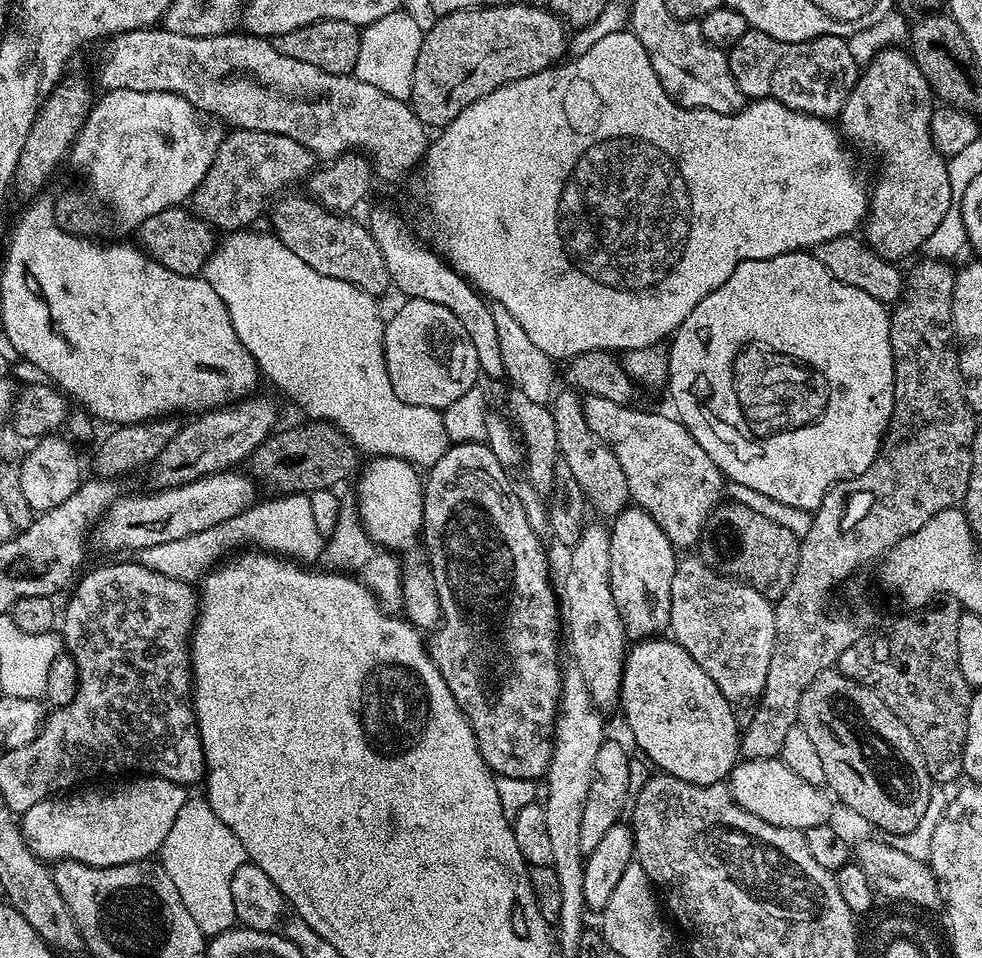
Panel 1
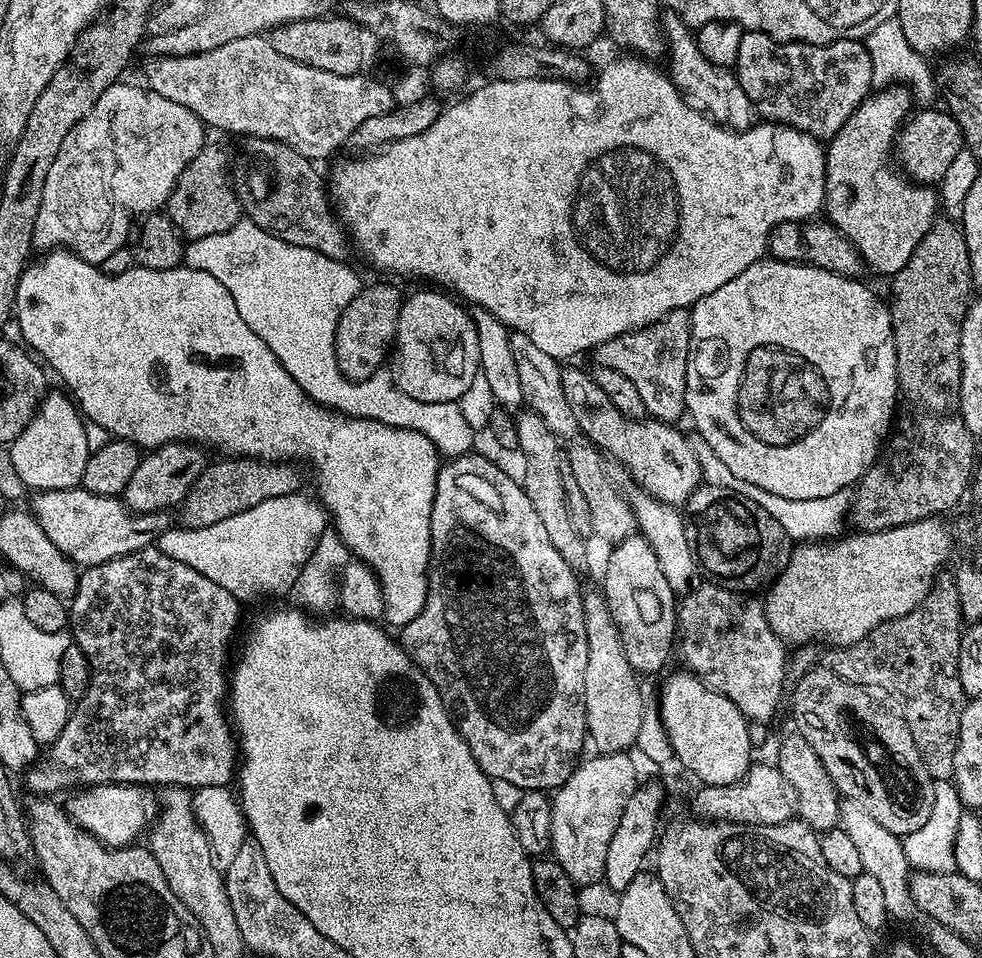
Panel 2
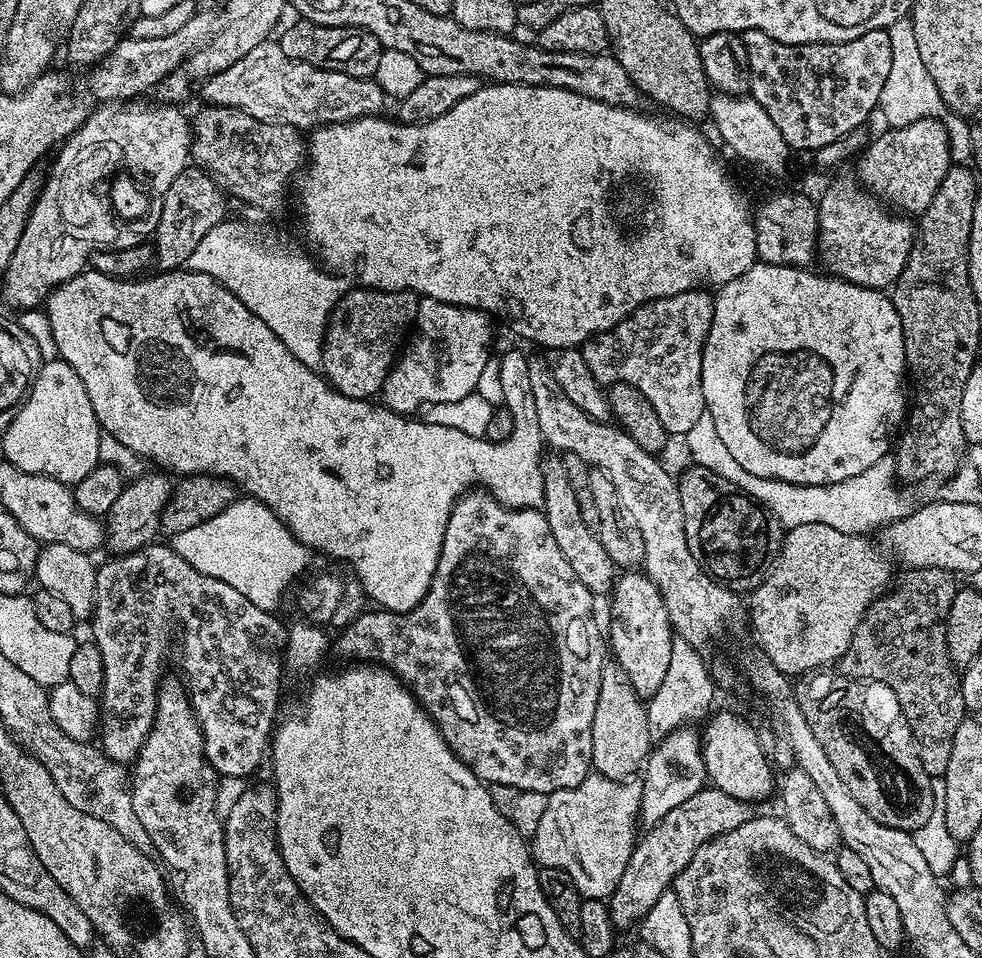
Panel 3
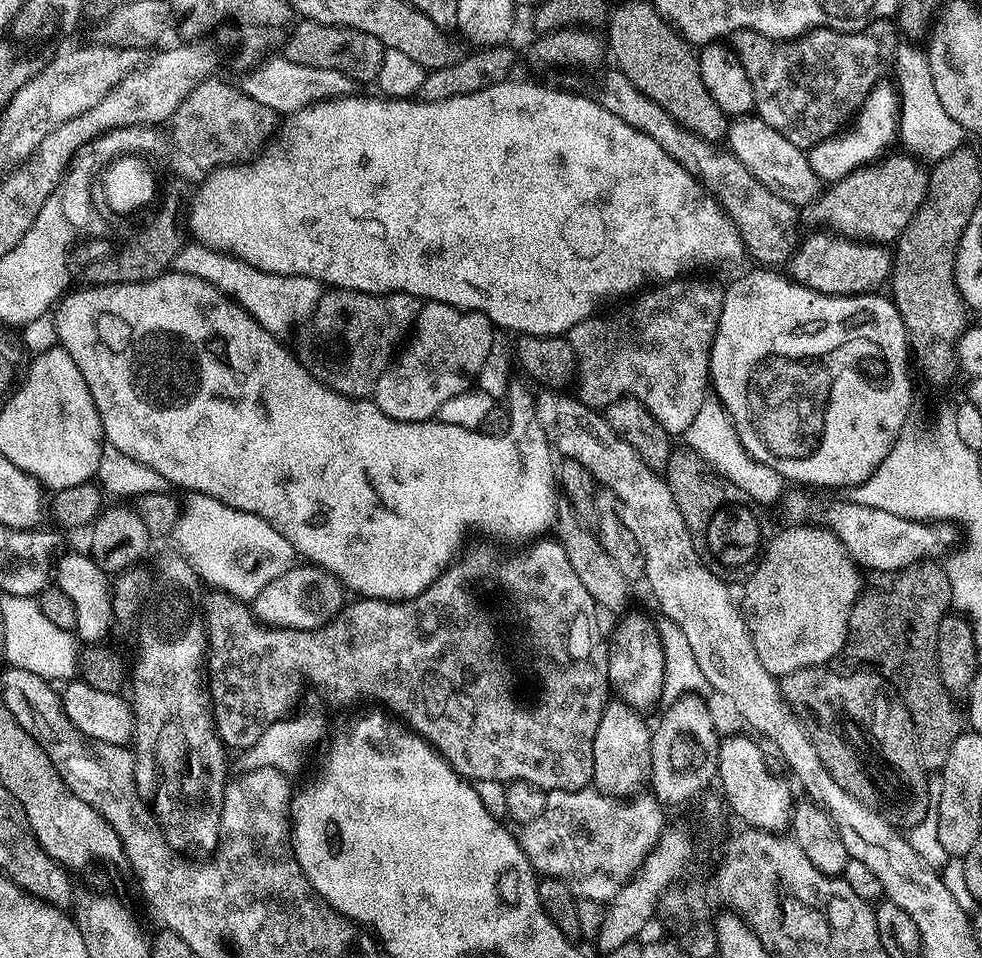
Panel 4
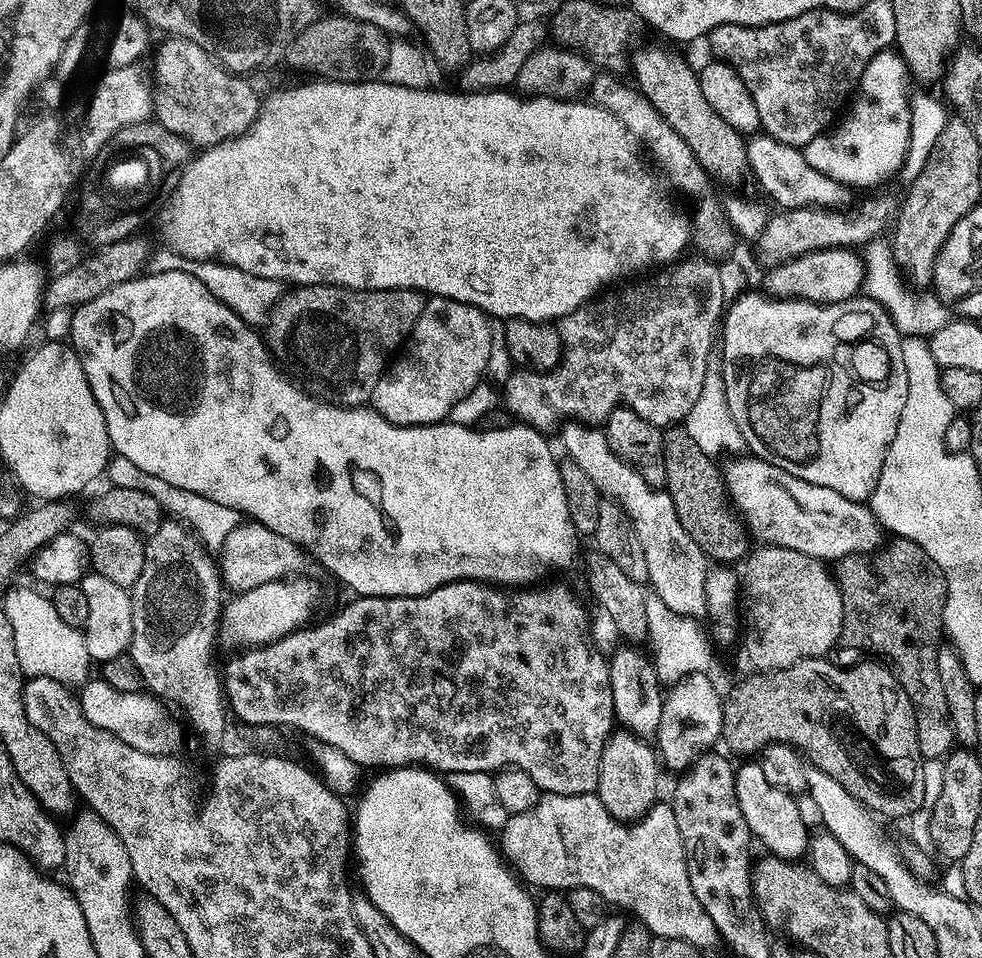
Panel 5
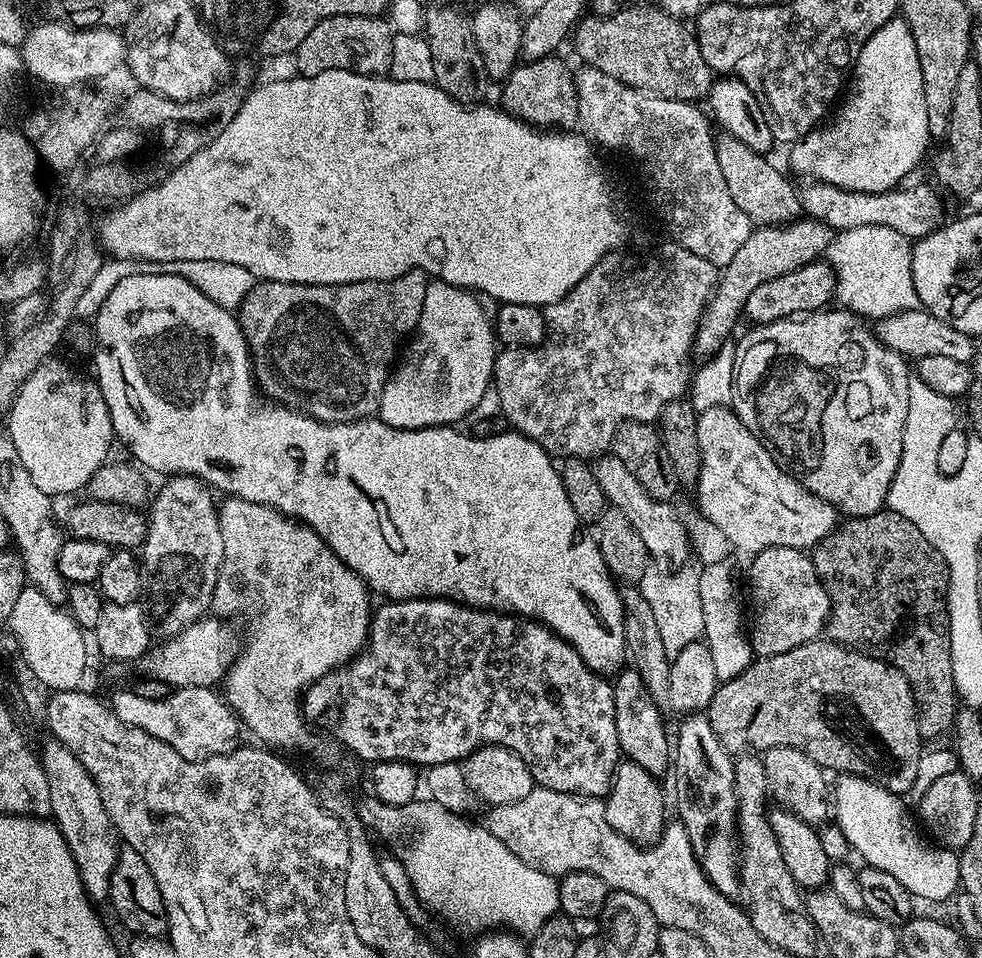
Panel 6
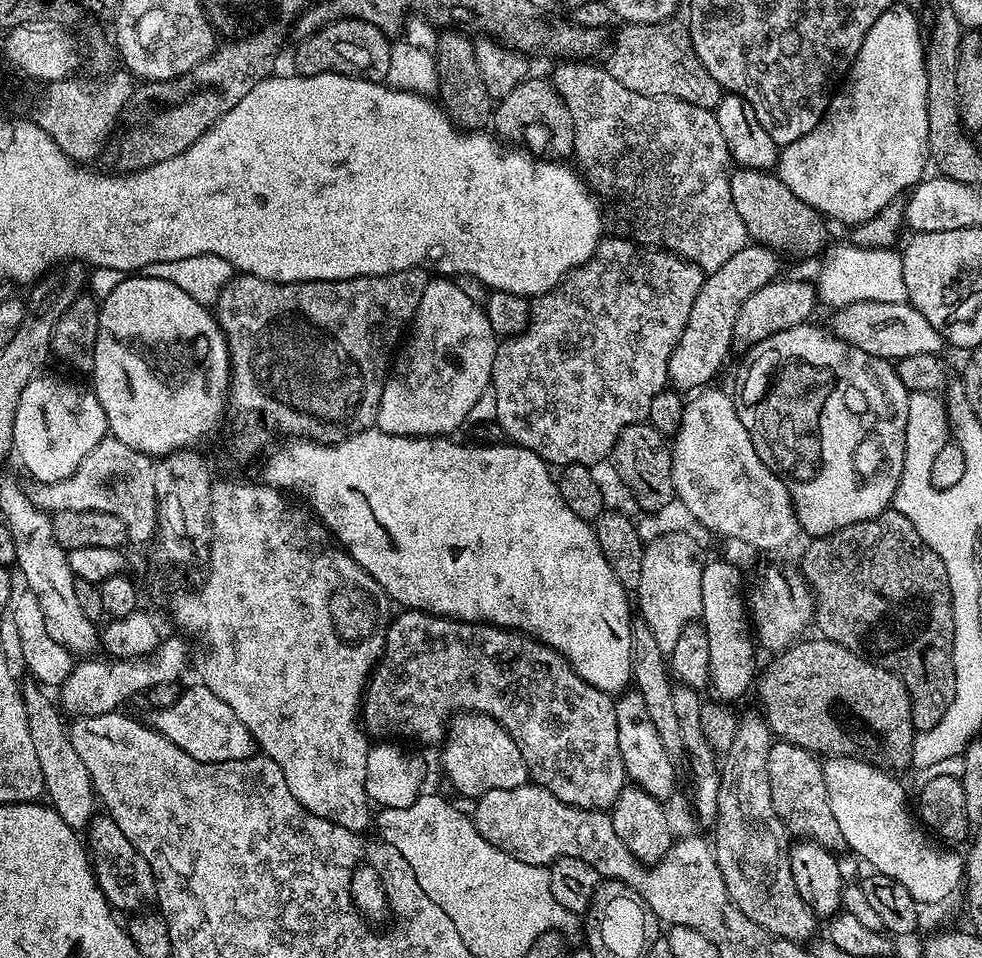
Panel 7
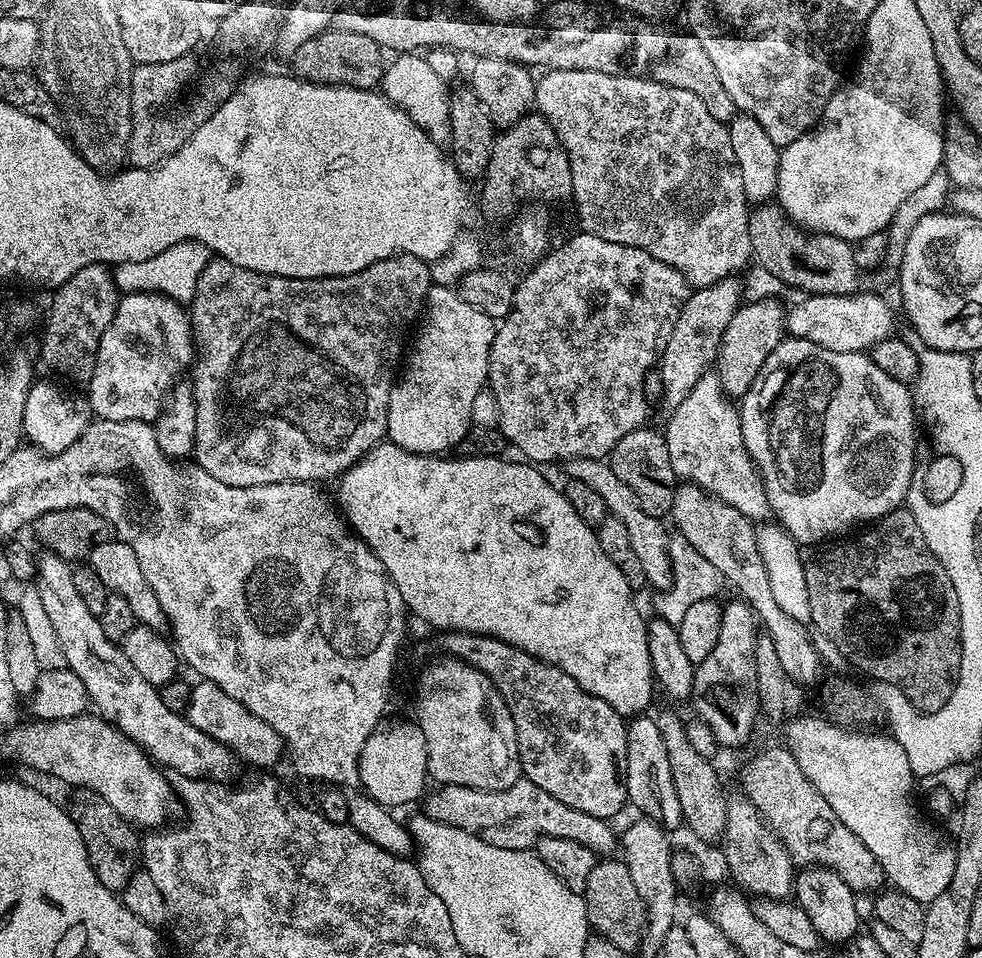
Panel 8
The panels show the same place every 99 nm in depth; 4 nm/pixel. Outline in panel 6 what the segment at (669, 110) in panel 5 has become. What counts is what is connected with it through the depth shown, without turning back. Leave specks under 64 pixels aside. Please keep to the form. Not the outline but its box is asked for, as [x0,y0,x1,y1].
[716,133,802,227]

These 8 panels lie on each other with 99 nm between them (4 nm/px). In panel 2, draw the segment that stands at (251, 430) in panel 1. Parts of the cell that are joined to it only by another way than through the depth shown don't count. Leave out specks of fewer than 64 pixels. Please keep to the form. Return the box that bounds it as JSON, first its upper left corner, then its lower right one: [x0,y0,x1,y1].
[122,442,210,513]

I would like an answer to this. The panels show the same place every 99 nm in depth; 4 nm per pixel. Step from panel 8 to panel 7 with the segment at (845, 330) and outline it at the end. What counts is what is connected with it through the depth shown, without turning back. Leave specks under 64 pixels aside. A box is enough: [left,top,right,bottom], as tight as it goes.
[846,301,946,358]

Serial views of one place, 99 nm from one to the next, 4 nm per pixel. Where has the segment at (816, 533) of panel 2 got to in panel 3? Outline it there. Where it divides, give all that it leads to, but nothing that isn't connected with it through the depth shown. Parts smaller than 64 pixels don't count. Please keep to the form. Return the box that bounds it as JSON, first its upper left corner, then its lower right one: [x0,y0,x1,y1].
[684,410,910,534]

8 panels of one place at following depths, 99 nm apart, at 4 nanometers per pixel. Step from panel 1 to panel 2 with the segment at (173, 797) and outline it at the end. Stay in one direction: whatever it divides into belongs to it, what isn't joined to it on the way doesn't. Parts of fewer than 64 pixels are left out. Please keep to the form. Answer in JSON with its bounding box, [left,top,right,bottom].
[66,784,158,848]

